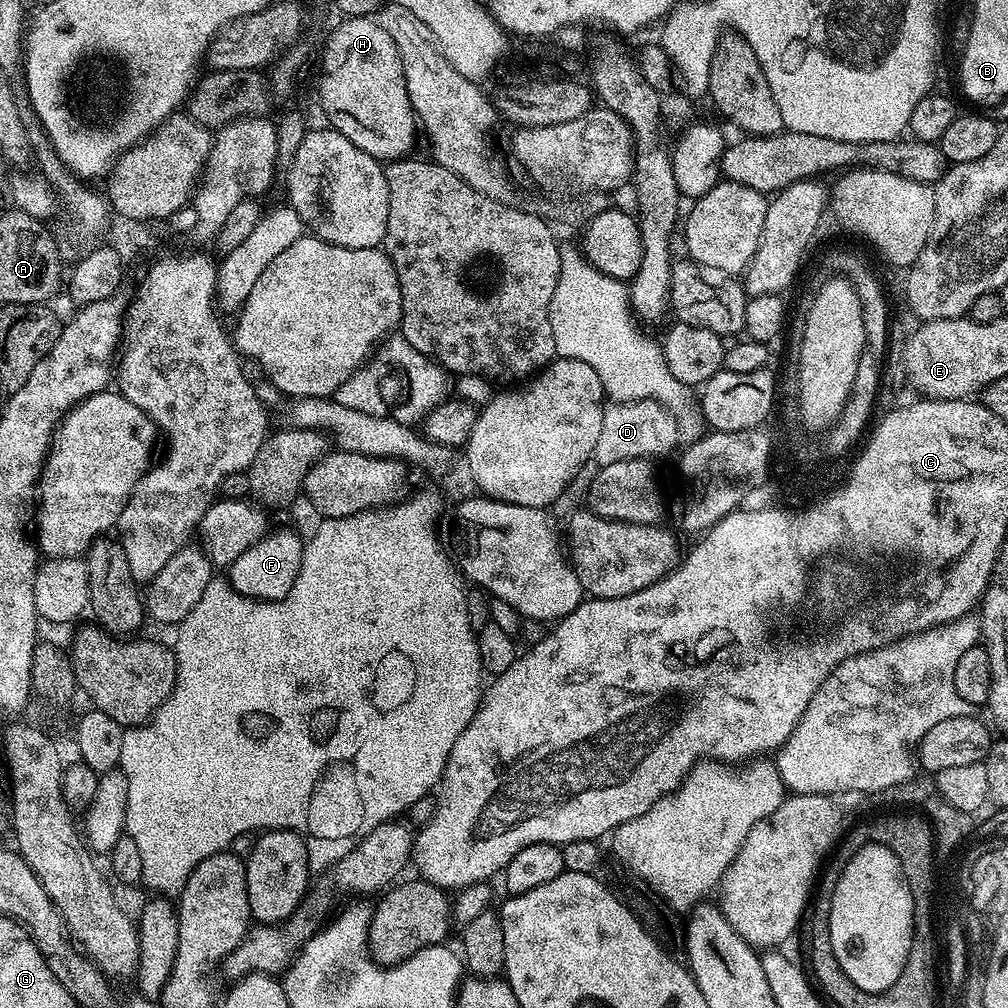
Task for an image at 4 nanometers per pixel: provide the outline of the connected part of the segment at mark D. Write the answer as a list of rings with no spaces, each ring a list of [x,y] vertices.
[[[635,400],[634,402],[612,402],[602,414],[602,430],[592,451],[592,460],[603,466],[610,462],[643,460],[664,456],[678,441],[676,420],[658,402]]]

